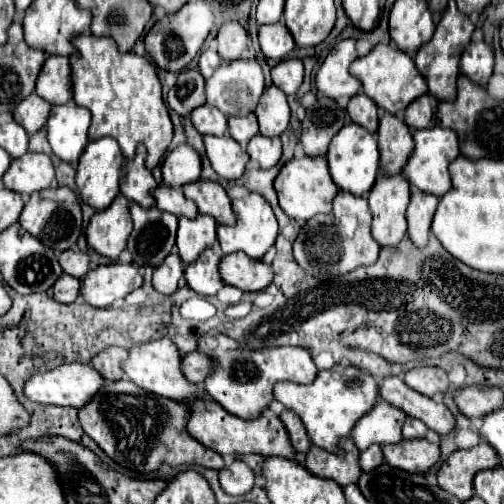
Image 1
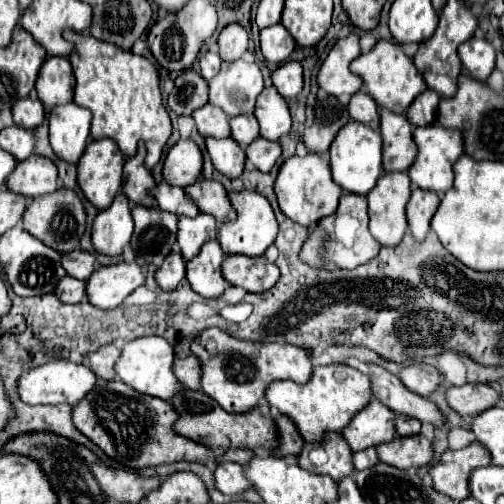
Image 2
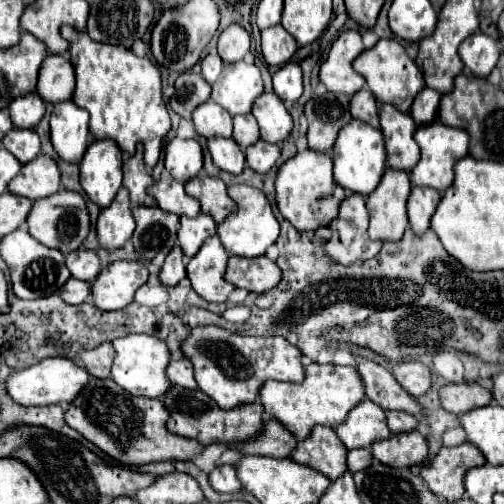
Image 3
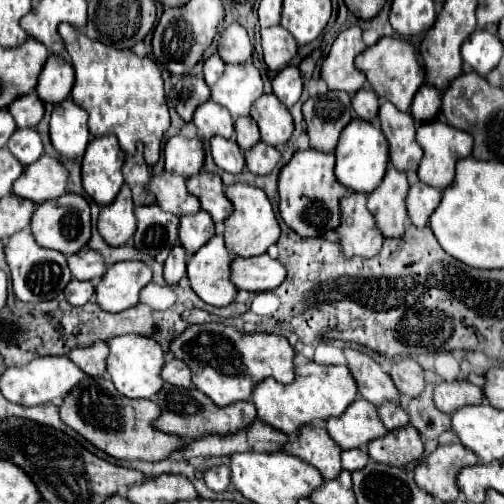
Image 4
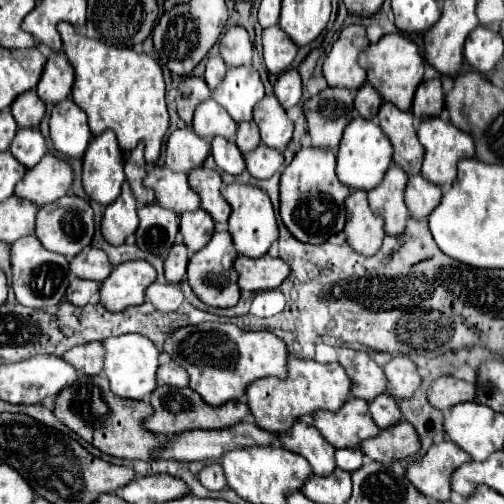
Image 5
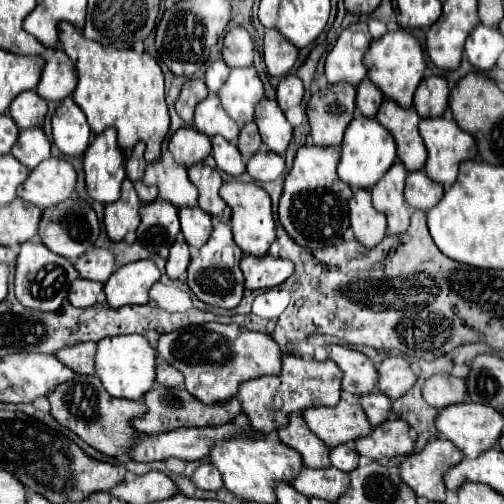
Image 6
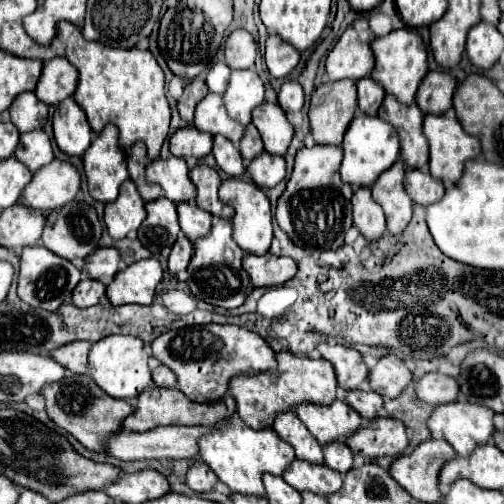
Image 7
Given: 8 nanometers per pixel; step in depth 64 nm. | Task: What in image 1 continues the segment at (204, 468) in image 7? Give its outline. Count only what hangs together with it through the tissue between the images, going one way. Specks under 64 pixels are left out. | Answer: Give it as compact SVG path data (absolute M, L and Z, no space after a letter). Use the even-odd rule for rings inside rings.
M234 460L224 470L220 470L220 484L232 496L244 496L254 488L254 472L246 462Z

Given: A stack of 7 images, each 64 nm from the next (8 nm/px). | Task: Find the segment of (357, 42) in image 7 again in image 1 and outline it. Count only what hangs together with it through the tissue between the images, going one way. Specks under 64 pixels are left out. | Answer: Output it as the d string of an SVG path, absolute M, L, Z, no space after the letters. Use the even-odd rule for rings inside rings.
M340 40L326 60L322 62L318 74L316 74L316 88L324 96L338 100L342 96L354 96L360 92L360 80L356 80L350 72L348 66L356 60L356 40Z

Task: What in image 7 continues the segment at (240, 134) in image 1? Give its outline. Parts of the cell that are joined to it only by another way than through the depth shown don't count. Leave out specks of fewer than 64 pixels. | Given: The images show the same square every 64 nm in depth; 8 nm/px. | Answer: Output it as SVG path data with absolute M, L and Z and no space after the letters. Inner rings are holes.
M248 124L246 130L244 130L244 136L240 140L240 154L246 162L254 160L260 152L264 152L264 144L262 144L262 138L256 130L254 124Z

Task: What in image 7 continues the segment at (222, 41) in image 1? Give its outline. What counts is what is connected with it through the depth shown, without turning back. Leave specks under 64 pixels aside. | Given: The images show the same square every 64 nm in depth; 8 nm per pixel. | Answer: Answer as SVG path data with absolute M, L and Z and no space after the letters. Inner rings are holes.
M234 30L224 44L226 64L230 68L254 68L256 40L246 30Z

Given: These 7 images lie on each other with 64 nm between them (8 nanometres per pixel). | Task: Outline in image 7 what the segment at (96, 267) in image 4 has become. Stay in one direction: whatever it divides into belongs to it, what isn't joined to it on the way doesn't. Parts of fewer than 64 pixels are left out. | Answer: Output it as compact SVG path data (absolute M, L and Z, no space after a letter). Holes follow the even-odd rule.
M96 248L84 258L84 270L92 280L108 284L120 268L120 252L116 248Z

